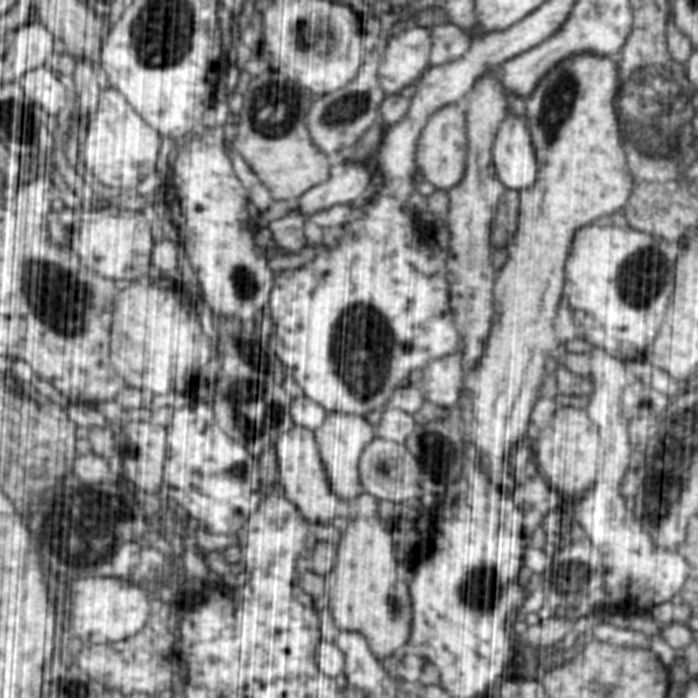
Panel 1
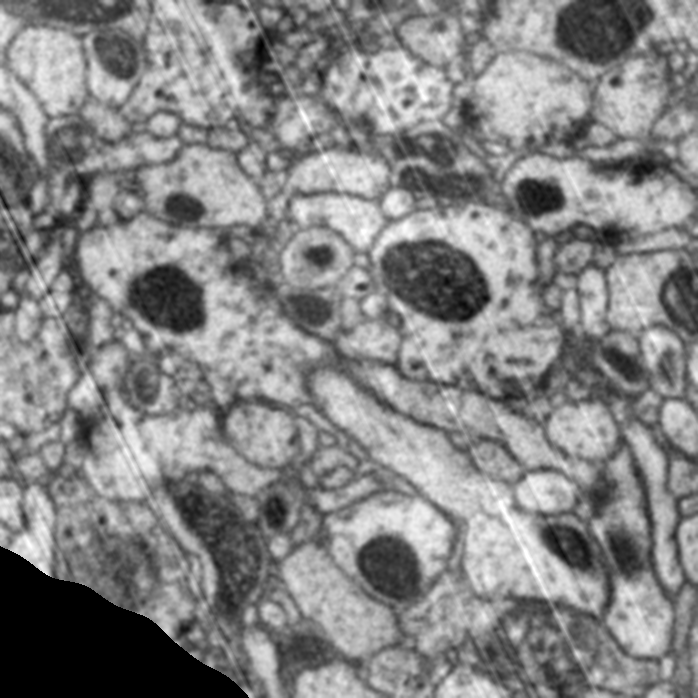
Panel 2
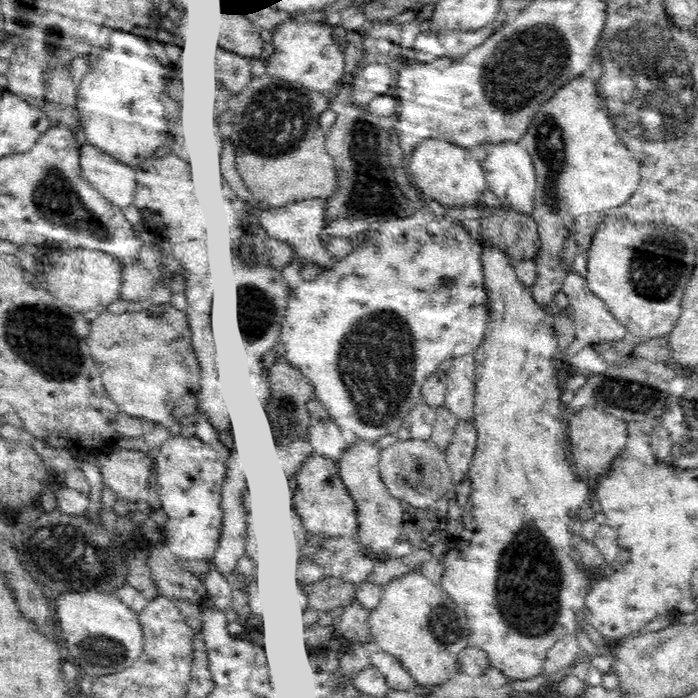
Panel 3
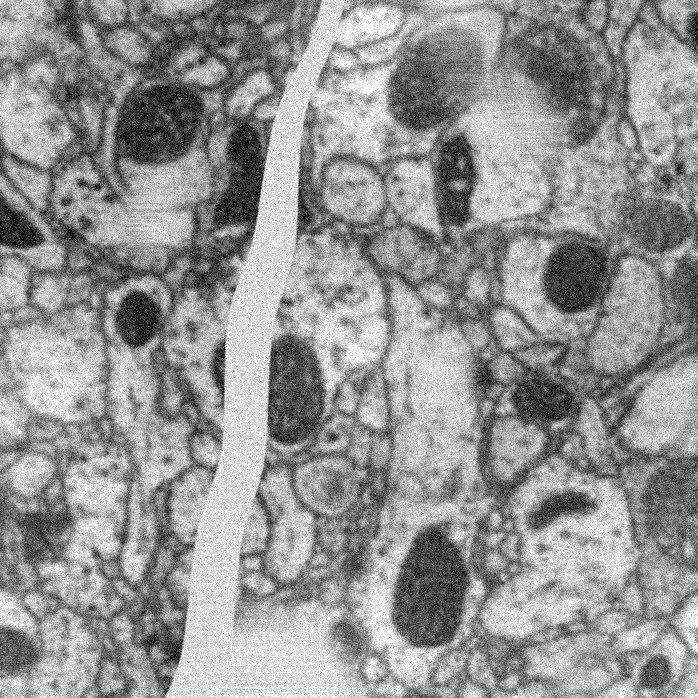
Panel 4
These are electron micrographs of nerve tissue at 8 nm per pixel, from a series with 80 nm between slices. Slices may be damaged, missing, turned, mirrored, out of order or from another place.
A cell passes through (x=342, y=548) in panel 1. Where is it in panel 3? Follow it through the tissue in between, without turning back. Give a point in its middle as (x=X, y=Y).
(x=419, y=623)

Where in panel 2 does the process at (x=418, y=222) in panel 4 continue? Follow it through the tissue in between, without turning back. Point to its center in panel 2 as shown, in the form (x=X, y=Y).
(x=545, y=492)

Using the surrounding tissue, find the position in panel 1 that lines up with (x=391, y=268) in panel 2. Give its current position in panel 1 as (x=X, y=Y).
(x=368, y=397)

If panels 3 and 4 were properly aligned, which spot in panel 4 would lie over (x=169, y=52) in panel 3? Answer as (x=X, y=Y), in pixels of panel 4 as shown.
(x=77, y=54)

